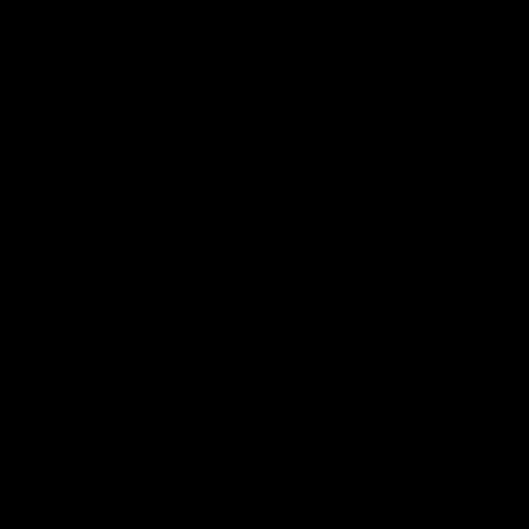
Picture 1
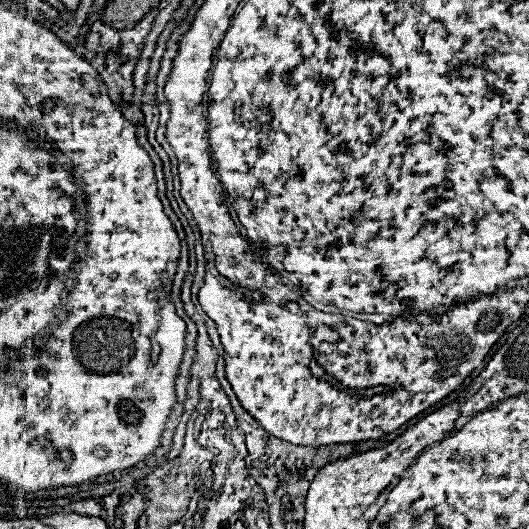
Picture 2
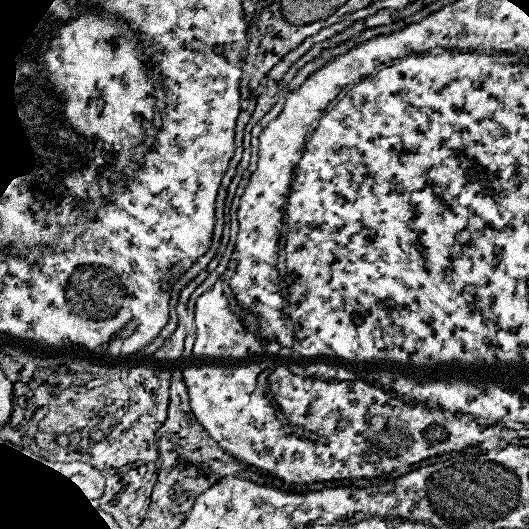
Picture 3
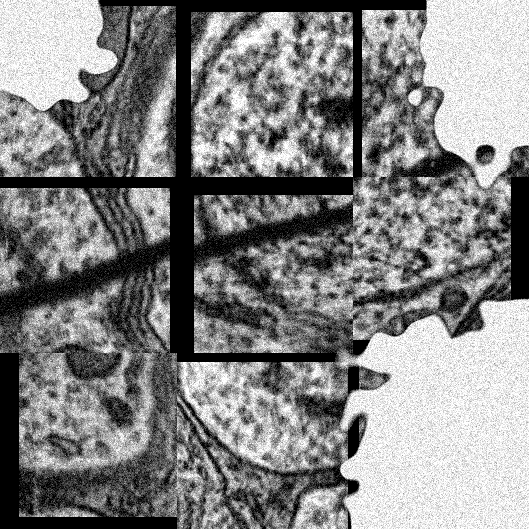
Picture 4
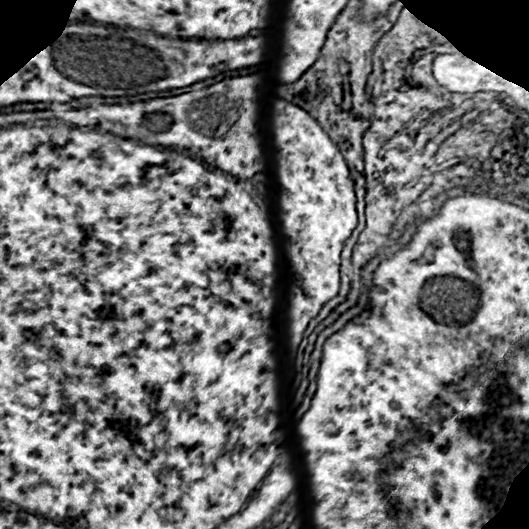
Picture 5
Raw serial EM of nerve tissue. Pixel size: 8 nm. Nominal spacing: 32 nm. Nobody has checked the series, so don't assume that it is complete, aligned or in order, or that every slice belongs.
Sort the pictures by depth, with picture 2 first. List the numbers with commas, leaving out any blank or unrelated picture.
2, 3, 4, 5

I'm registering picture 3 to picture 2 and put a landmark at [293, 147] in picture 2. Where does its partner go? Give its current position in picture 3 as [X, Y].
[376, 210]

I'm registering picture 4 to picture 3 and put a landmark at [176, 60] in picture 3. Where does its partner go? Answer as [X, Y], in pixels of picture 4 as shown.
[13, 199]

